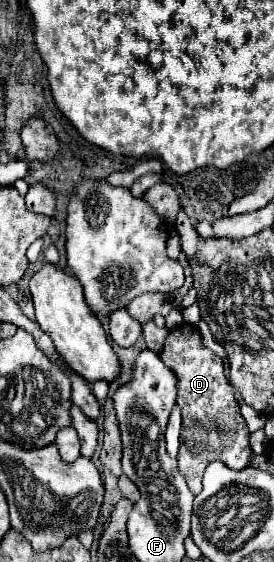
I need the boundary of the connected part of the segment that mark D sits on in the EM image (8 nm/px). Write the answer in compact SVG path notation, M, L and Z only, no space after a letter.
M182 323L172 329L160 359L178 377L178 407L182 411L182 447L178 455L178 469L184 475L190 491L200 493L202 473L212 461L222 461L230 469L244 469L250 461L248 427L240 415L240 405L234 399L232 385L224 375L224 361L204 347L202 335L196 325Z

